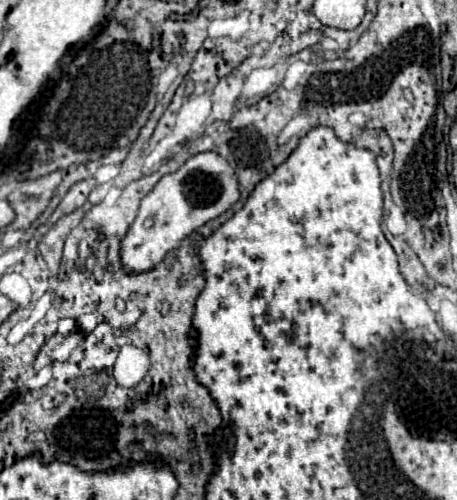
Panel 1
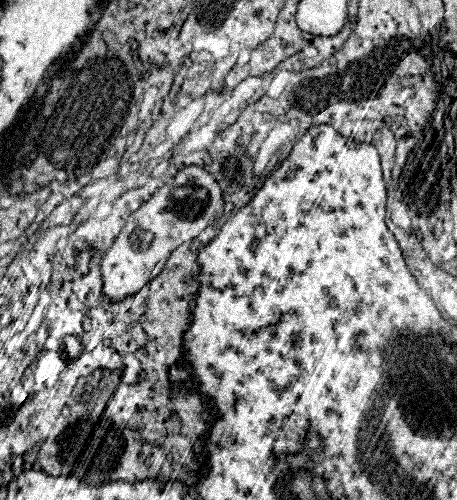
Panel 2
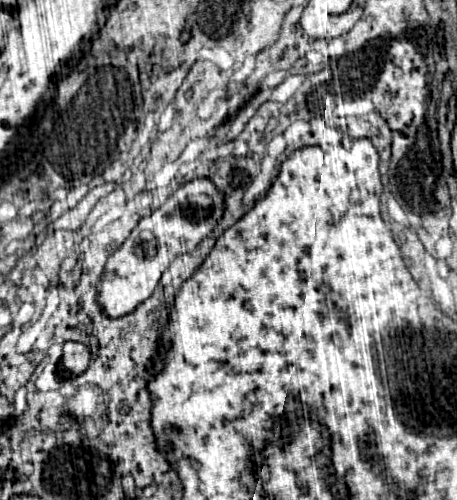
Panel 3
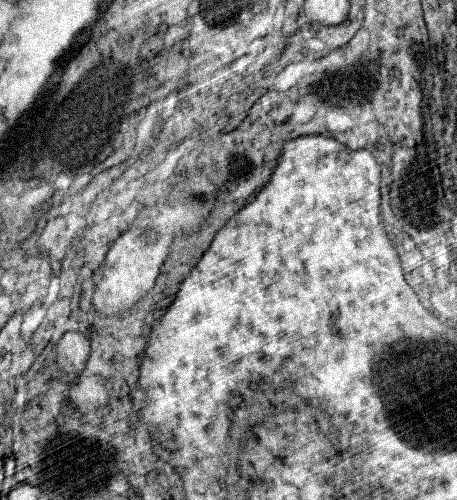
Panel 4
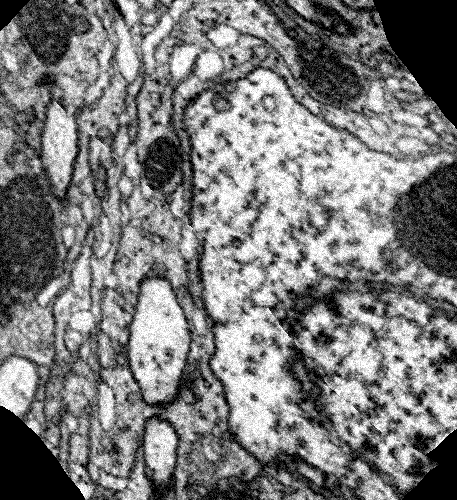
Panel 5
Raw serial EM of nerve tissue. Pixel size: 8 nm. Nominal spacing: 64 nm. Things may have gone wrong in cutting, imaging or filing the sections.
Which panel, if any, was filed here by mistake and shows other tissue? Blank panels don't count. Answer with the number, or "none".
none

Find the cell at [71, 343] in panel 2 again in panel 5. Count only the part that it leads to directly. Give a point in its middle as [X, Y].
[161, 445]

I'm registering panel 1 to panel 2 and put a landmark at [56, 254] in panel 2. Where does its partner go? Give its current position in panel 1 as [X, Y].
[67, 238]

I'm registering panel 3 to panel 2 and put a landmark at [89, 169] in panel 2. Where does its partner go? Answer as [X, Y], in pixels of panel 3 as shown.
[94, 174]

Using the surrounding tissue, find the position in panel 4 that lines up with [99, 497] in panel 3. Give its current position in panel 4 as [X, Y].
[101, 485]

